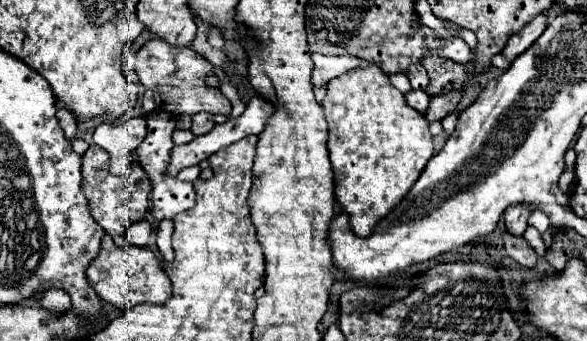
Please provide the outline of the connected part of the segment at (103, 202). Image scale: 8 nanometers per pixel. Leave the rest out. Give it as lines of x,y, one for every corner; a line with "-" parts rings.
91,145
87,153
83,155
83,189
85,195
89,197
89,211
95,221
109,233
119,247
129,247
131,241
123,239
127,237
127,227
135,221
145,219
147,215
147,203
149,203
149,193
151,193
151,181
147,173
139,167
139,161
131,161
131,169
125,177
117,177
109,173
109,153
101,149
99,145

